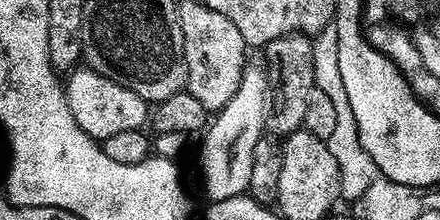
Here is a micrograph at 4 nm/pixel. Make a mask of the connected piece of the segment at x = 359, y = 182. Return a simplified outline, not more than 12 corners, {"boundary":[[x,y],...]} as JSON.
{"boundary":[[329,23],[312,41],[314,86],[328,93],[336,126],[325,141],[353,201],[380,178],[360,145]]}

